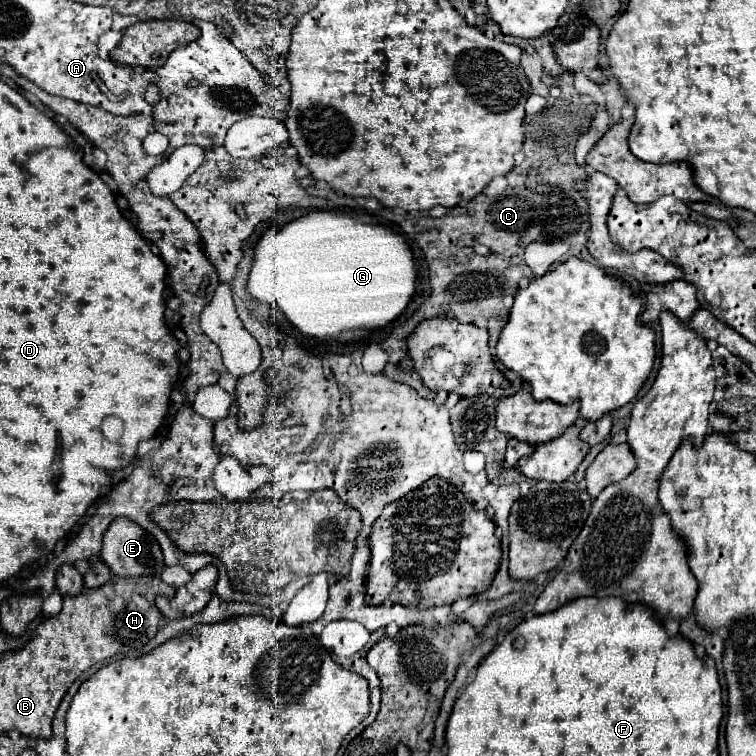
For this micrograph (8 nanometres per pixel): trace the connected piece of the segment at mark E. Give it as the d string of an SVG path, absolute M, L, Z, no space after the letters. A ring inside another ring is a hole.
M126 516L114 518L114 522L108 526L108 530L104 534L100 558L118 576L142 576L142 574L160 576L160 572L164 568L162 550L158 546L156 538L150 532L146 532L142 526L138 526L136 522L128 520Z

